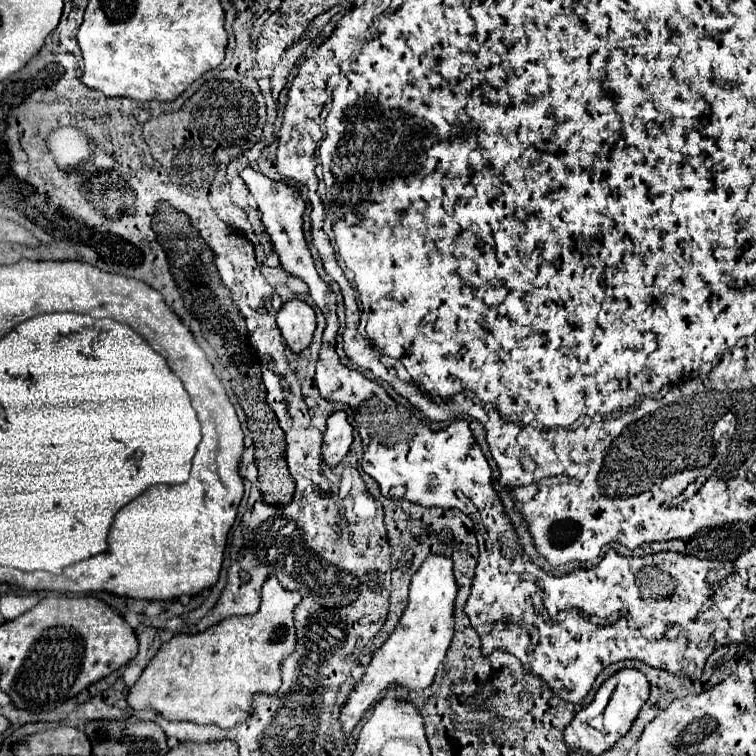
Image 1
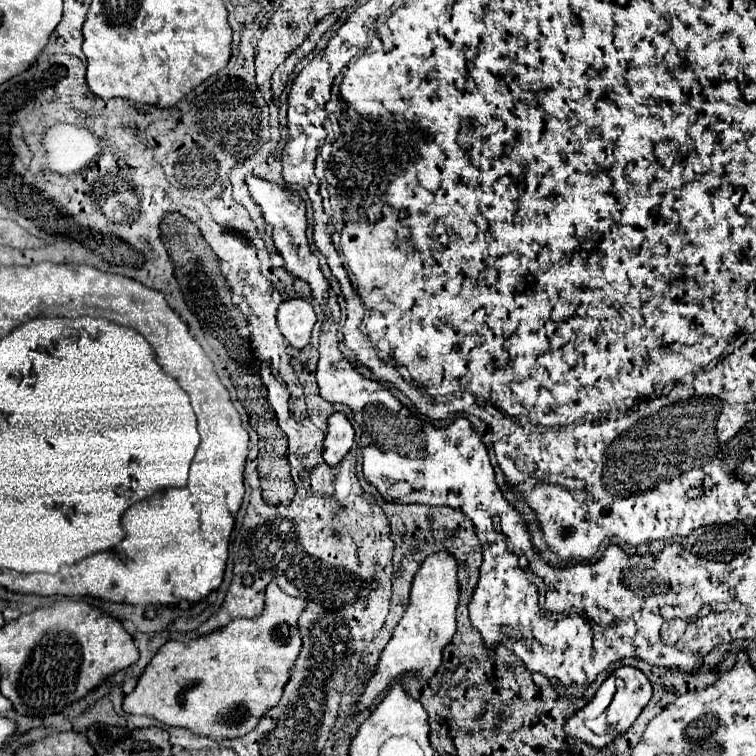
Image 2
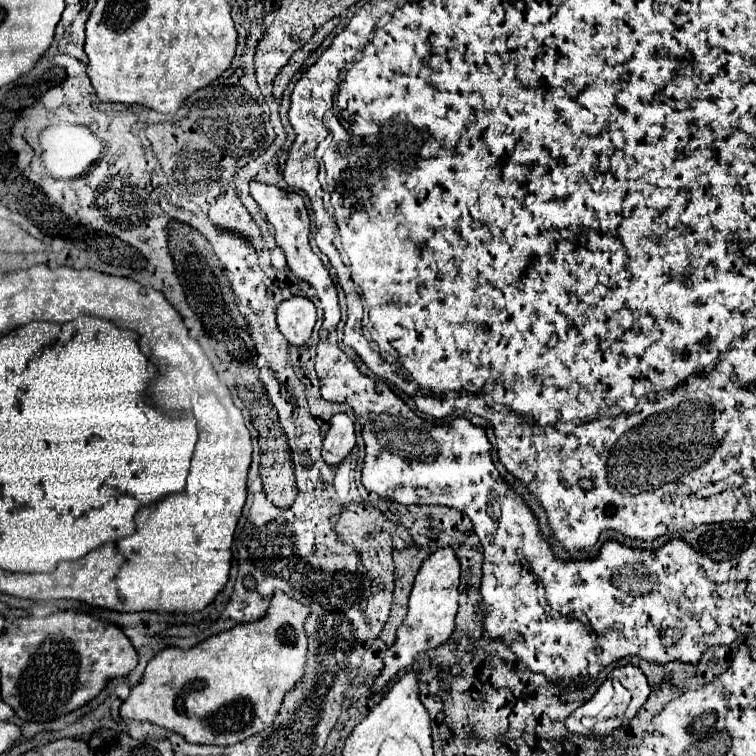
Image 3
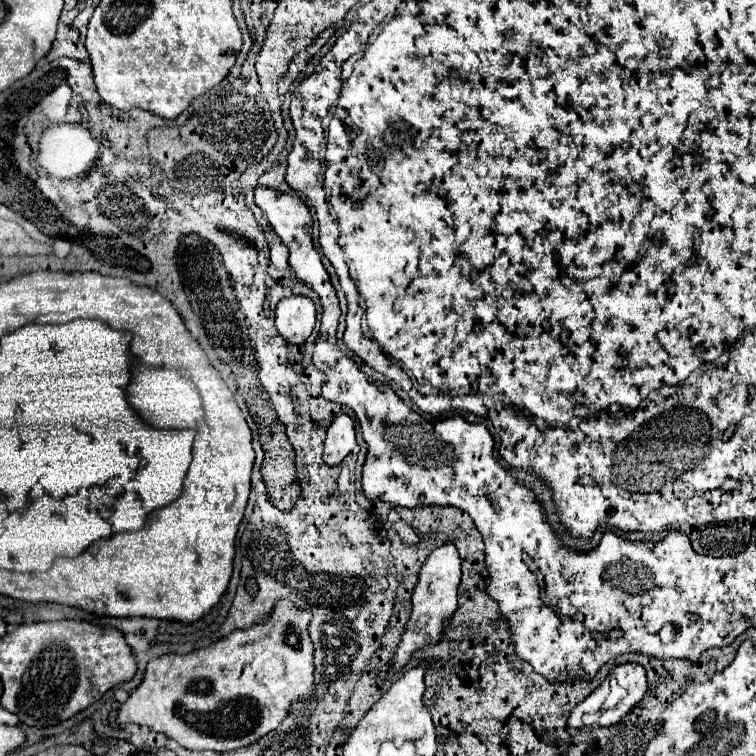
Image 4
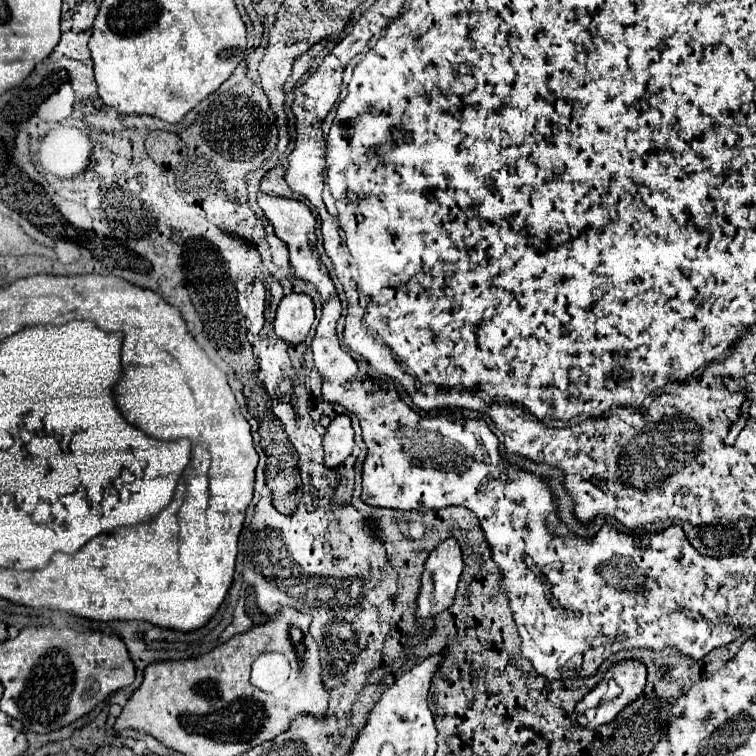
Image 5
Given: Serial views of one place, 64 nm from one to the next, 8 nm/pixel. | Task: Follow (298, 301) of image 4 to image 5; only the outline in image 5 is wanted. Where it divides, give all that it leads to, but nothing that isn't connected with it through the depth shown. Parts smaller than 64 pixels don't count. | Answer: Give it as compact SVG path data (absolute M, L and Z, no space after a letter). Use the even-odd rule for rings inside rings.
M288 294L286 298L282 298L274 320L274 330L282 340L286 340L288 344L304 342L312 324L314 324L314 302L310 296Z

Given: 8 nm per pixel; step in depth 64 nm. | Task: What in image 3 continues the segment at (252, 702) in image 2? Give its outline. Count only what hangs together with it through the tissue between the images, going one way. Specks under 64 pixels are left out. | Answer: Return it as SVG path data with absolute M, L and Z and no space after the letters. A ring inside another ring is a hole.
M276 590L264 618L250 624L236 624L236 628L214 634L208 640L188 650L174 646L164 648L148 662L140 684L136 684L130 696L124 700L120 708L120 716L154 722L162 728L178 732L192 744L226 746L226 744L236 744L252 734L258 734L260 730L272 724L284 694L300 680L304 672L304 662L306 662L304 620L308 614L310 608L306 604L300 604L298 600L286 596L282 590ZM262 664L286 664L284 678L282 676L272 678L270 670L264 670L266 666Z

